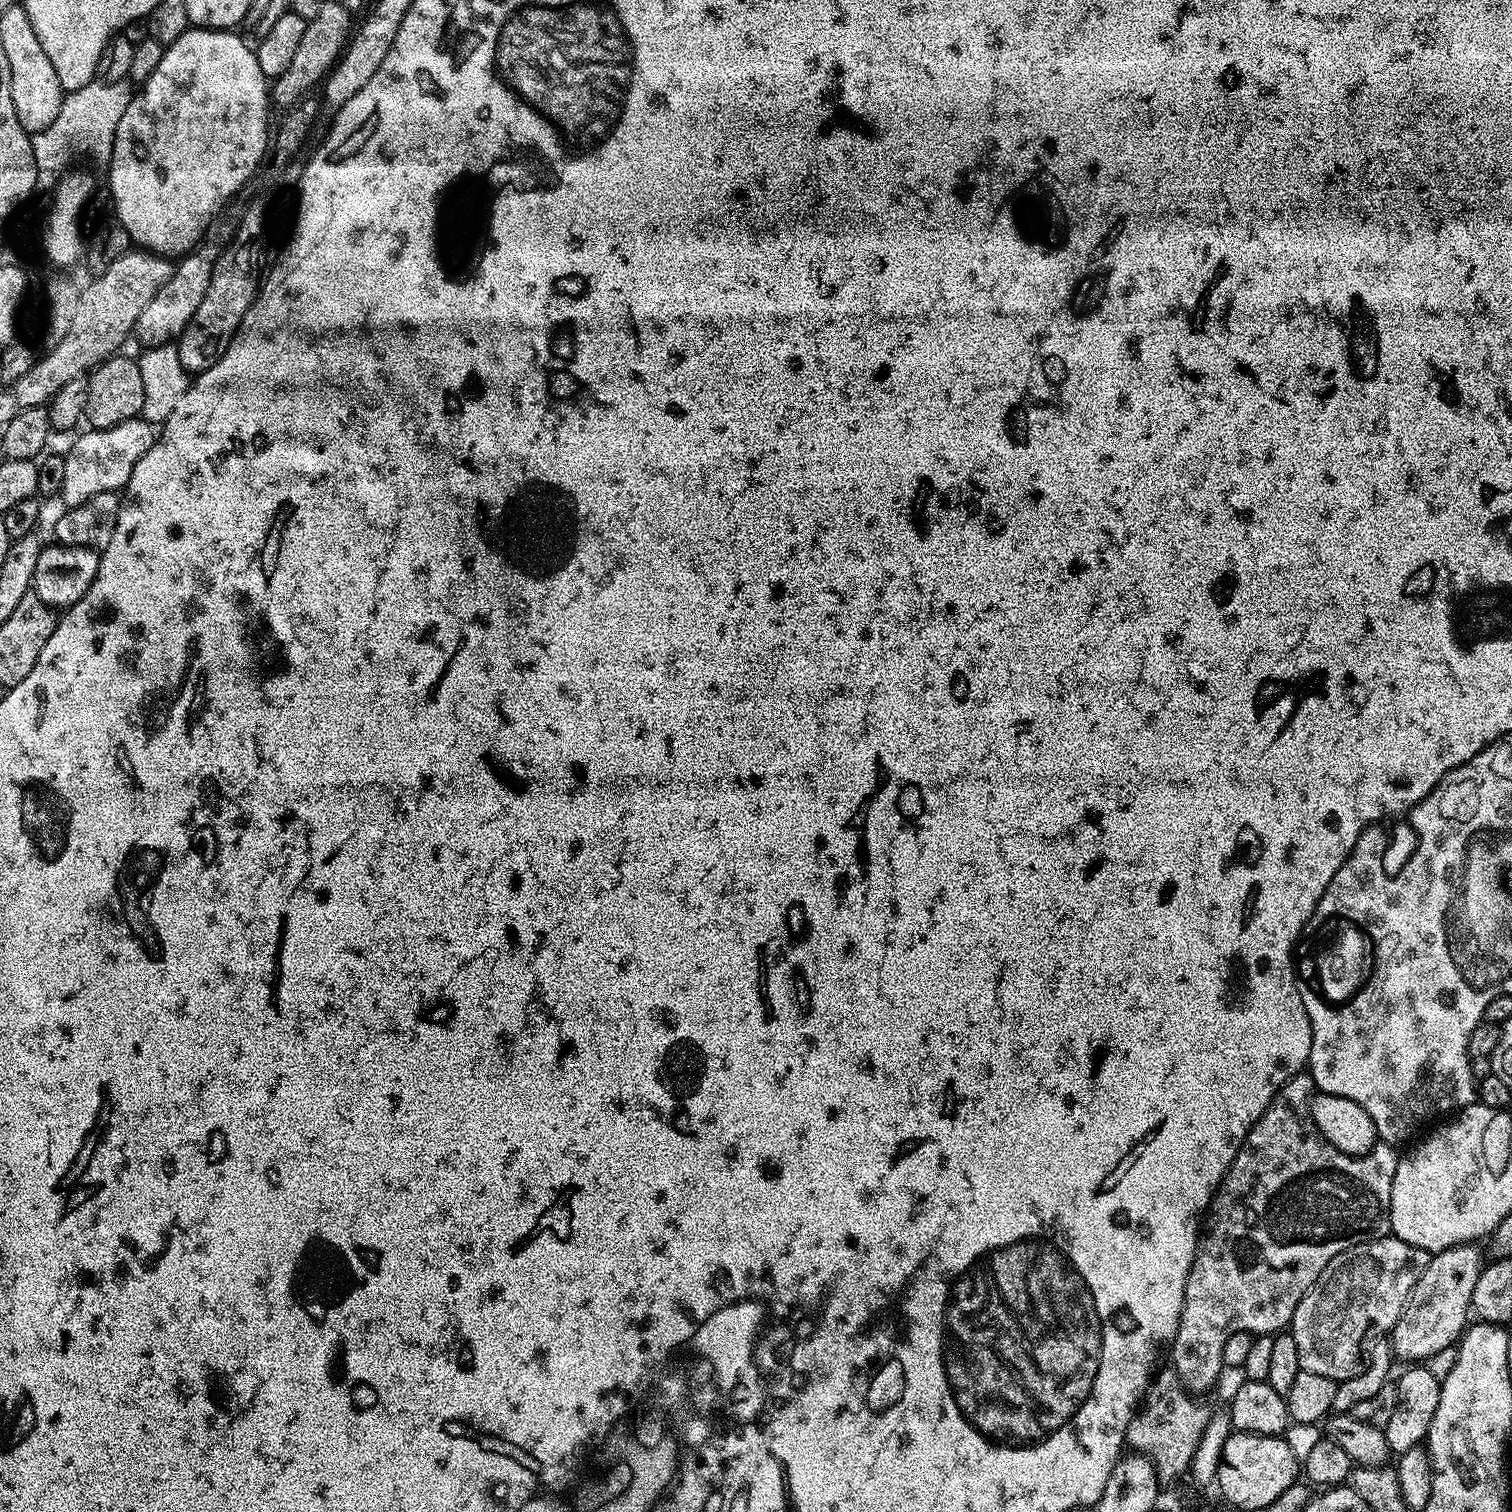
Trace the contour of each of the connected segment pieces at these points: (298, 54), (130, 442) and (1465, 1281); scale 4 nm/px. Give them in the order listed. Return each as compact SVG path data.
M326 2L311 16L306 26L306 34L302 34L296 47L294 58L290 61L288 70L275 77L270 84L270 100L280 110L287 110L300 103L309 95L308 92L316 83L319 85L340 58L346 39L349 37L348 12L340 4Z
M143 418L127 420L113 428L84 430L64 456L66 479L62 481L59 495L59 499L64 500L63 507L82 506L82 502L94 498L94 494L119 493L127 489L130 474L134 474L134 466L138 466L138 458L155 444L157 435L157 429Z
M1475 1243L1453 1244L1451 1248L1435 1253L1429 1259L1426 1270L1422 1270L1422 1278L1414 1286L1414 1290L1408 1299L1408 1305L1402 1310L1398 1322L1392 1327L1390 1343L1397 1361L1424 1362L1438 1350L1446 1350L1453 1347L1464 1334L1464 1329L1470 1320L1470 1309L1472 1306L1472 1295L1474 1286L1478 1283L1478 1274L1484 1267L1485 1257L1480 1257L1480 1252Z

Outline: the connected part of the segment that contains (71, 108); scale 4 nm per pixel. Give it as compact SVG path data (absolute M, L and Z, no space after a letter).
M129 79L112 83L95 80L67 93L54 122L31 135L31 149L34 151L37 171L43 175L61 173L64 168L62 160L69 156L70 148L74 146L90 152L102 164L107 163L113 152L114 134L118 132L118 124L135 93L133 83Z

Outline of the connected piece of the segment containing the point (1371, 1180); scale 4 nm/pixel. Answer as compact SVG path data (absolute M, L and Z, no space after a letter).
M1308 1074L1290 1078L1281 1086L1276 1097L1270 1102L1270 1106L1262 1114L1262 1118L1258 1118L1256 1125L1248 1131L1248 1137L1242 1142L1234 1162L1228 1167L1228 1172L1224 1175L1220 1189L1216 1191L1211 1204L1208 1205L1196 1242L1194 1262L1190 1266L1190 1274L1186 1278L1180 1325L1176 1331L1176 1337L1170 1345L1170 1352L1172 1351L1171 1367L1180 1375L1180 1380L1189 1389L1204 1390L1210 1387L1219 1378L1220 1372L1225 1371L1222 1350L1225 1349L1226 1340L1232 1334L1237 1334L1238 1331L1251 1334L1283 1333L1292 1323L1292 1315L1298 1306L1298 1302L1302 1302L1302 1298L1308 1293L1310 1286L1314 1286L1318 1274L1322 1274L1322 1270L1326 1270L1326 1262L1330 1262L1330 1258L1342 1254L1342 1250L1350 1250L1354 1246L1377 1240L1391 1233L1390 1190L1394 1186L1394 1174L1396 1173L1396 1161L1398 1159L1397 1149L1393 1145L1383 1142L1377 1142L1365 1156L1351 1156L1350 1153L1343 1153L1342 1150L1336 1149L1319 1132L1318 1126L1315 1125L1314 1118L1311 1116L1310 1101L1316 1091L1316 1084L1311 1075Z

